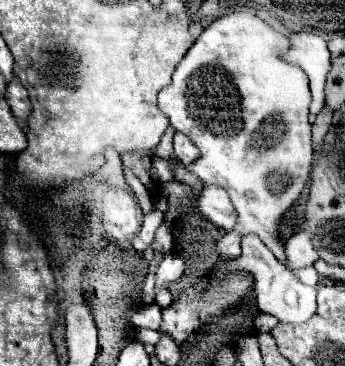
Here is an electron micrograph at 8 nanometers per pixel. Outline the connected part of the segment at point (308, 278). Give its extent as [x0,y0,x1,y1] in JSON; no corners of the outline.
[294,267,318,287]

